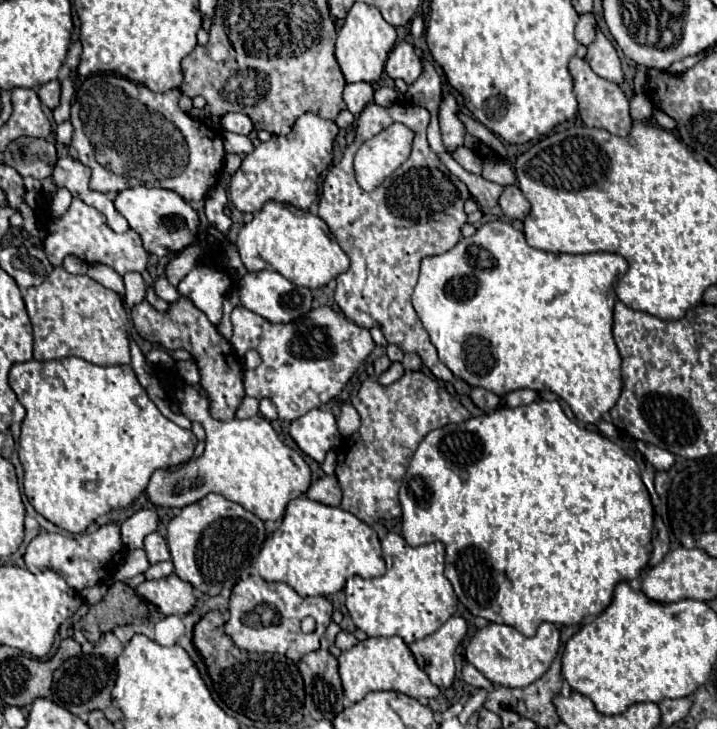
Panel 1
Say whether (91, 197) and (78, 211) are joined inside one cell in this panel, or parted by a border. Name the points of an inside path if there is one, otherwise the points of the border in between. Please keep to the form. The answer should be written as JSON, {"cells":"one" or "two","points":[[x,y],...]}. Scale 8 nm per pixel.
{"cells":"two","points":[[73,198],[81,199],[85,204],[96,208],[105,216],[108,225],[115,232],[125,233],[130,229]]}

